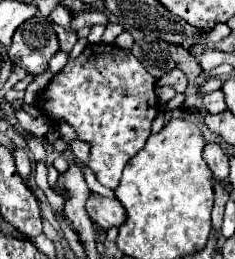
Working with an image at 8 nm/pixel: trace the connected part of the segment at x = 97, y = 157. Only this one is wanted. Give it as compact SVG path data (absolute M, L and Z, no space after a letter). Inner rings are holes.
M105 43L89 45L77 59L69 59L53 77L49 89L39 95L37 105L53 121L65 119L81 141L91 143L89 167L99 183L109 189L117 189L123 167L143 149L151 135L151 123L159 113L155 77L129 49Z

